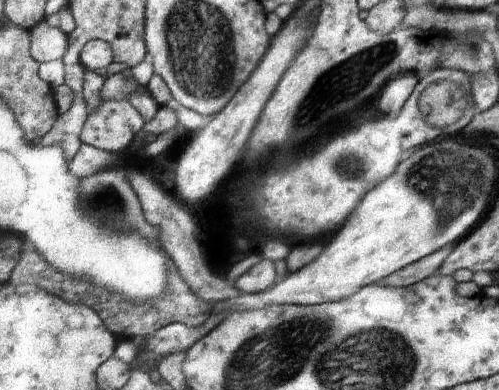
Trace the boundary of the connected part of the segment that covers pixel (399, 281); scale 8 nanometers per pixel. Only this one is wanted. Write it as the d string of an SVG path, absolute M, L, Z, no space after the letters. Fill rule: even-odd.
M450 244L450 246L441 248L440 251L432 252L432 254L409 264L408 267L401 268L400 271L394 272L394 274L388 278L381 279L378 283L400 288L406 288L413 284L420 283L421 280L436 275L445 264L445 260L453 254L456 248L456 244Z

